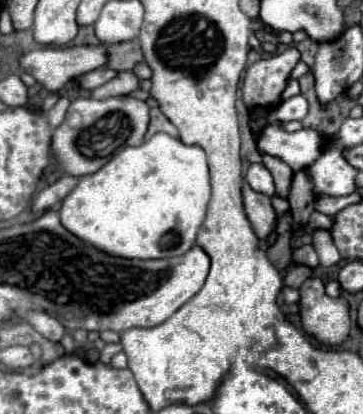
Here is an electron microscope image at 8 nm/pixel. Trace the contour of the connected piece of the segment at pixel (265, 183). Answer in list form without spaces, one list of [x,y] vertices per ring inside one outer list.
[[[259,163],[249,167],[249,171],[245,175],[245,181],[249,183],[249,187],[253,191],[259,191],[259,193],[265,193],[265,195],[273,195],[275,193],[275,185],[273,185],[271,173]]]

